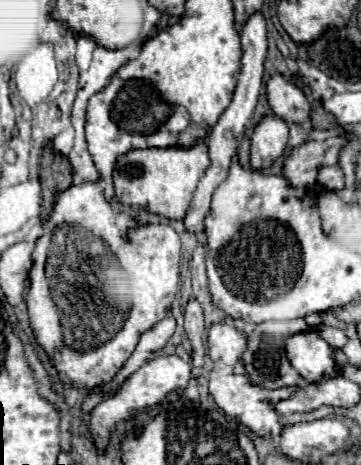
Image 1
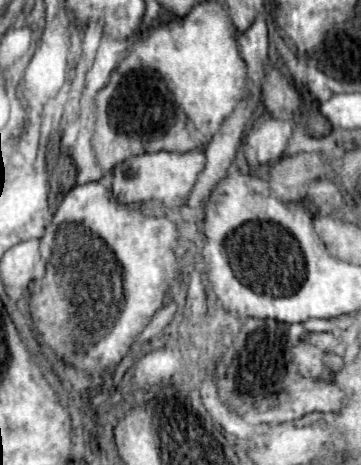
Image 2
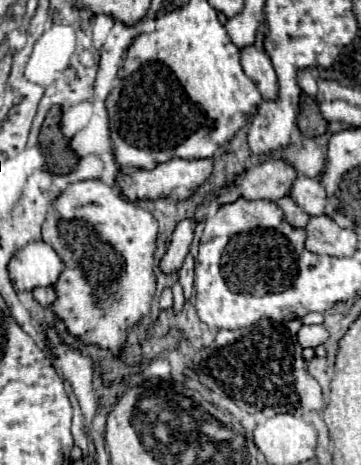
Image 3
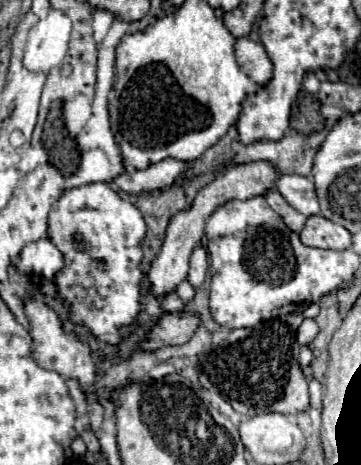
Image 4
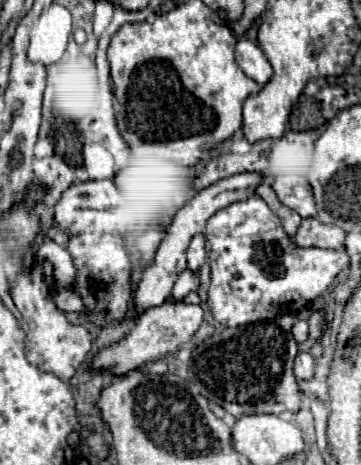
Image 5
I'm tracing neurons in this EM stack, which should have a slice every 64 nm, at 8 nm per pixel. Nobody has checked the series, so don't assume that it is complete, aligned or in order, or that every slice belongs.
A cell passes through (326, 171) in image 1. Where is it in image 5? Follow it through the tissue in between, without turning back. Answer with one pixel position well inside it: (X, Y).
(292, 189)

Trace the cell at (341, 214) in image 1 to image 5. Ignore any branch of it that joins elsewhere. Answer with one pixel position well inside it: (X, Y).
(313, 233)

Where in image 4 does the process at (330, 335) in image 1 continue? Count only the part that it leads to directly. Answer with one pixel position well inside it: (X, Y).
(306, 333)

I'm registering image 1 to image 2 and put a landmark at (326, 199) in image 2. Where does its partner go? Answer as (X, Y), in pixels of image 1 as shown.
(327, 184)

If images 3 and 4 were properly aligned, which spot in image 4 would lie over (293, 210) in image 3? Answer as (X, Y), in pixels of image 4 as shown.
(292, 208)

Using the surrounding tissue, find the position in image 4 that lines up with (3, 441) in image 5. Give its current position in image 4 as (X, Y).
(4, 439)

